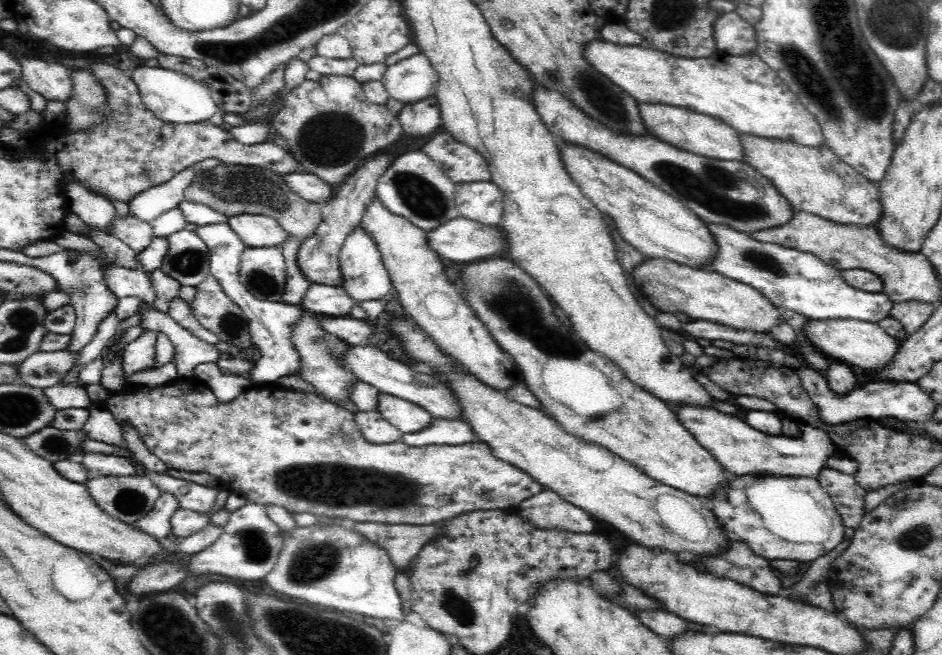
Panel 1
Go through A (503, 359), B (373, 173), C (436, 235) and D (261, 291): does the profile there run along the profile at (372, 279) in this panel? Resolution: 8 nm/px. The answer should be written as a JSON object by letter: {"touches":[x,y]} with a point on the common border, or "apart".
{"A":{"touches":[378,250]},"B":{"touches":[339,251]},"C":"apart","D":"apart"}

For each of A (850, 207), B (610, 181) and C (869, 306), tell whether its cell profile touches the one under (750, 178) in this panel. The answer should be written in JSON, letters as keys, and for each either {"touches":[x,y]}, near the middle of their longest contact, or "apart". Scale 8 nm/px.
{"A":{"touches":[771,183]},"B":{"touches":[641,177]},"C":{"touches":[729,226]}}

